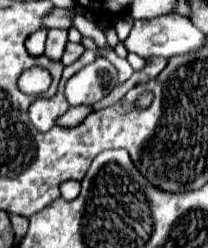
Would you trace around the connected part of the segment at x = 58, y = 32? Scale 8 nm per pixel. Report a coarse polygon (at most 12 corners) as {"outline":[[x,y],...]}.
{"outline":[[49,29],[47,57],[59,59],[67,45],[65,29]]}

